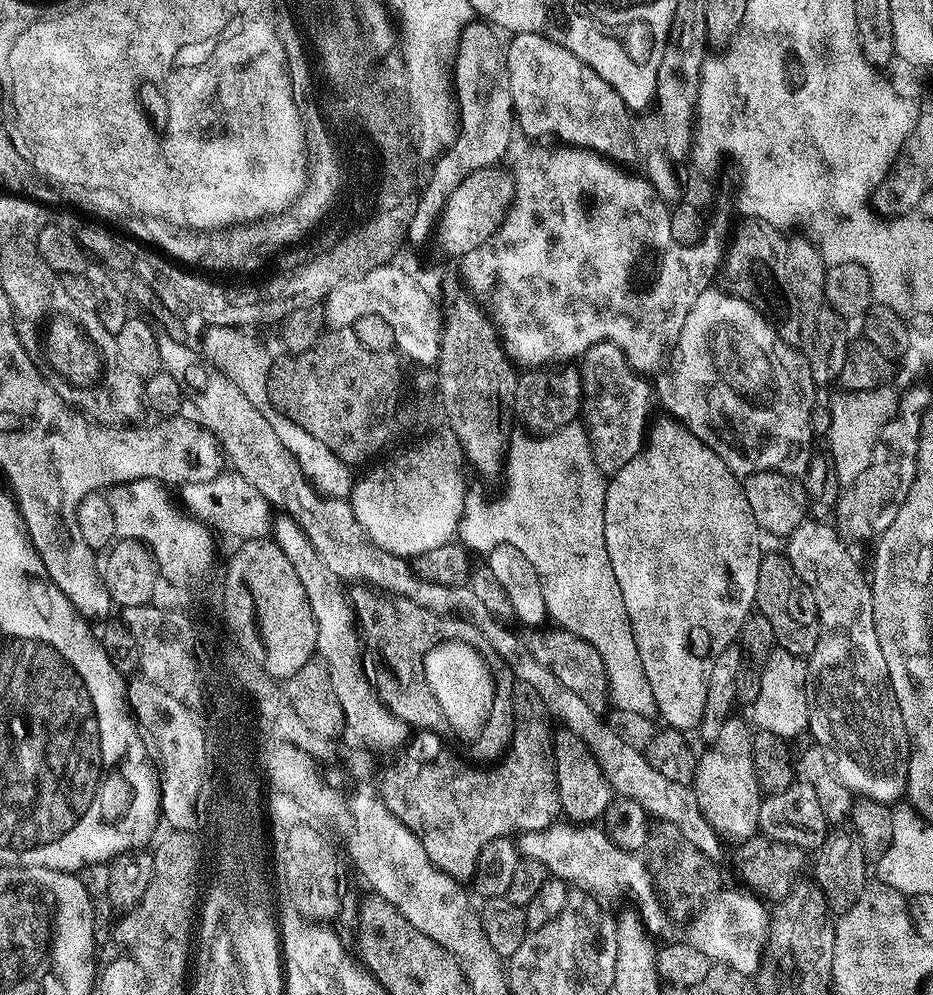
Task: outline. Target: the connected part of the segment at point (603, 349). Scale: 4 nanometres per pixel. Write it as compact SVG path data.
M610 342L594 344L592 349L585 353L584 360L588 362L588 372L592 375L591 391L592 388L596 391L590 396L592 409L588 412L588 420L586 419L588 437L592 439L592 453L594 460L598 462L598 468L604 472L605 477L611 478L618 470L622 470L622 466L626 466L626 462L630 462L630 458L634 458L644 449L650 417L653 415L651 412L652 400L654 404L654 388L652 392L652 384L648 381L651 379L645 373L637 372L636 367L628 361L626 354L616 344Z

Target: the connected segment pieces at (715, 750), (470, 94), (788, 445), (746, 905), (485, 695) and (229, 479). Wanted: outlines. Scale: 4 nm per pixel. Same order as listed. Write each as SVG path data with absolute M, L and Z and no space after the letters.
M729 718L729 720L727 720L727 722L725 722L724 725L722 726L722 731L720 731L718 733L718 738L714 738L712 741L710 741L710 743L707 745L707 747L705 747L705 748L708 748L705 750L705 752L701 751L699 753L698 763L696 765L696 779L694 781L694 791L695 791L695 794L697 796L697 800L700 803L702 814L704 814L706 816L706 820L708 821L710 826L712 826L714 828L714 830L716 832L718 832L720 834L720 836L723 837L723 839L725 841L728 841L728 842L729 842L729 840L736 840L735 842L743 842L745 840L749 840L749 838L751 838L751 836L757 835L757 833L760 832L760 801L762 799L762 789L760 787L760 783L758 782L758 774L754 770L754 758L752 757L752 738L753 738L754 732L753 732L753 729L750 727L750 724L749 724L750 729L748 729L748 724L746 721L736 720L736 719L737 718Z
M480 18L473 19L460 35L459 48L454 55L460 110L468 134L466 154L475 169L499 165L512 144L514 109L508 53L505 41L500 41L499 35L501 33L493 25Z
M709 286L698 294L698 302L690 306L690 314L686 314L686 326L682 326L682 334L678 334L676 347L670 353L670 368L672 364L672 373L664 380L664 389L659 389L658 400L665 404L667 411L675 419L694 433L730 470L737 474L751 474L753 472L781 472L787 476L797 478L803 477L805 470L814 451L812 445L812 407L816 404L816 391L818 385L816 379L810 374L808 359L804 356L799 347L782 342L782 338L777 334L776 329L772 327L772 321L759 308L755 308L749 300L743 300L741 296L733 296L731 292L720 286Z
M721 890L704 901L691 917L692 925L688 928L686 940L717 965L728 965L742 974L755 977L766 960L770 912L764 909L759 895L748 892Z
M462 640L444 641L428 650L423 658L424 677L434 693L447 727L467 742L483 733L496 693L496 679L492 675L491 665L471 646L471 643Z
M221 474L214 476L210 482L201 484L185 484L184 500L188 503L187 509L191 515L198 520L203 520L213 533L224 536L237 536L237 541L245 540L263 540L270 532L270 516L268 520L268 511L270 505L250 482L240 479L235 474Z

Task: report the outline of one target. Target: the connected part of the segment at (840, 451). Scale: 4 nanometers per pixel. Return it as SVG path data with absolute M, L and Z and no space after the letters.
M892 386L875 388L874 390L858 390L844 392L832 404L832 417L828 420L827 451L832 458L832 465L841 485L852 484L870 466L872 449L880 443L880 432L888 420L896 414L898 392Z

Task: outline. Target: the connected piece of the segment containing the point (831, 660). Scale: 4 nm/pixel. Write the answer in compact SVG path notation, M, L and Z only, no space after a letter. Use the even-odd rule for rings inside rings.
M815 518L805 519L786 540L788 560L802 582L810 585L820 615L820 637L812 655L806 660L808 673L804 689L808 703L808 732L816 739L813 741L828 753L836 776L852 793L866 800L877 800L892 806L897 803L895 800L899 796L901 799L905 795L908 786L908 731L902 722L890 674L886 670L886 658L882 658L882 646L878 646L869 577L865 569L864 572L860 569L851 550L840 541L841 533L830 525Z

